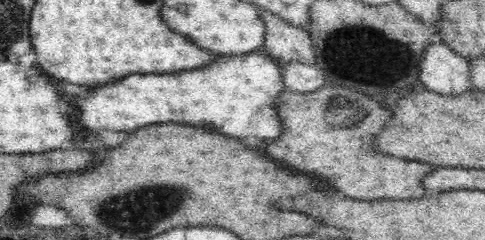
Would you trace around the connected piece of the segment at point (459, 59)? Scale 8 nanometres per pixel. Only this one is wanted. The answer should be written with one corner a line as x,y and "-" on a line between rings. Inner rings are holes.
442,42
429,43
424,46
424,56
420,58
420,82
428,90
436,90
438,94
462,94
468,90
469,59
456,54
448,45

